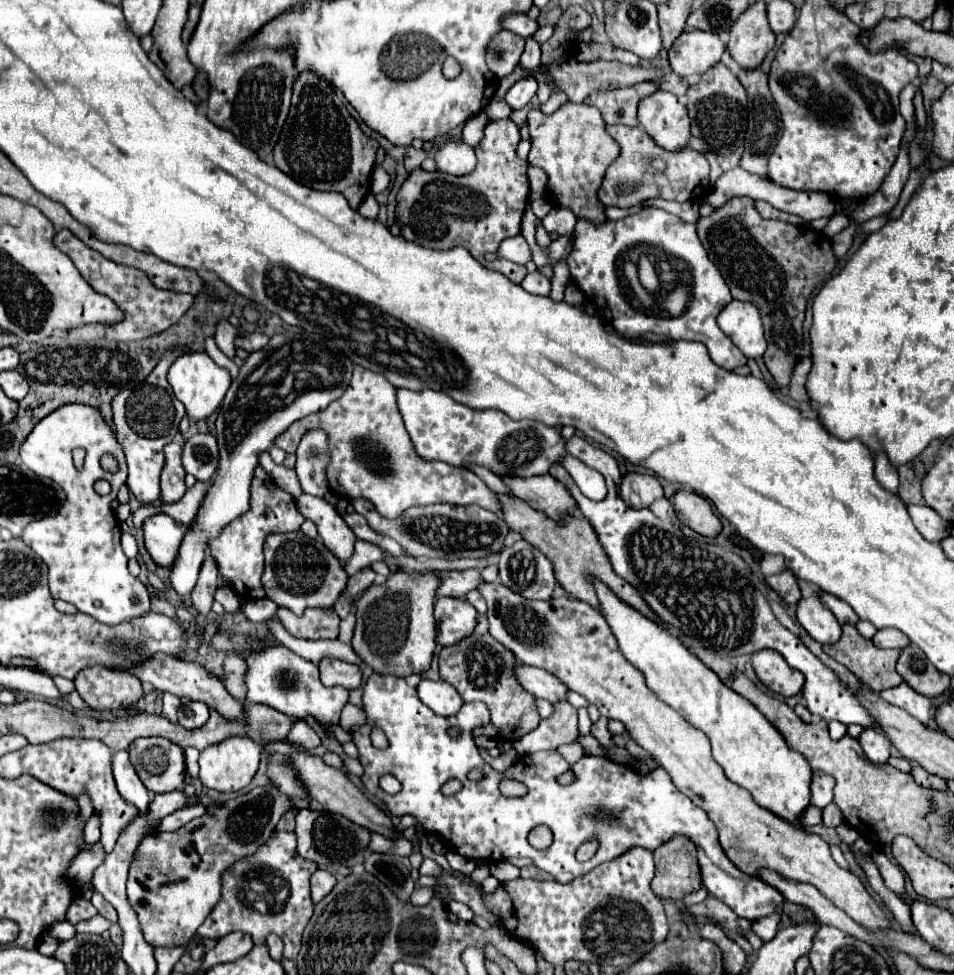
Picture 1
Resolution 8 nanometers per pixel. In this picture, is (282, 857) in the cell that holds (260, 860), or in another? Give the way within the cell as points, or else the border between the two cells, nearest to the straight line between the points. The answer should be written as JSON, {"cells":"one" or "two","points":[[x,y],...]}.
{"cells":"one","points":[[271,857]]}

